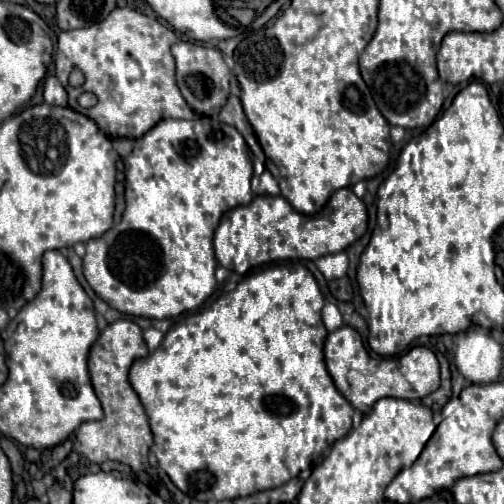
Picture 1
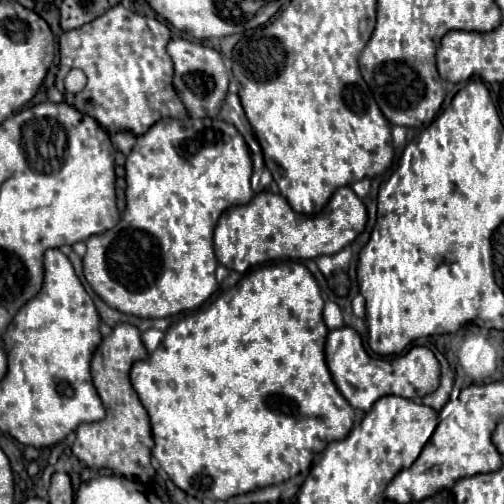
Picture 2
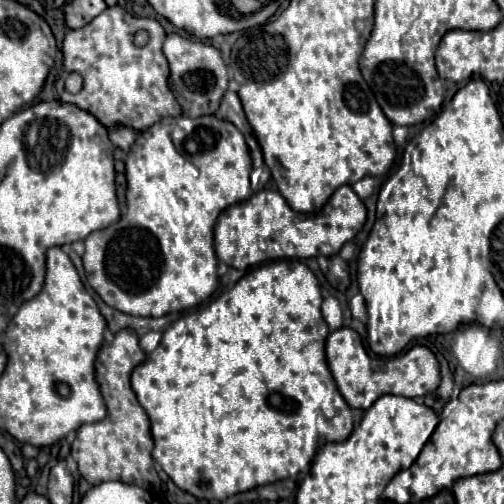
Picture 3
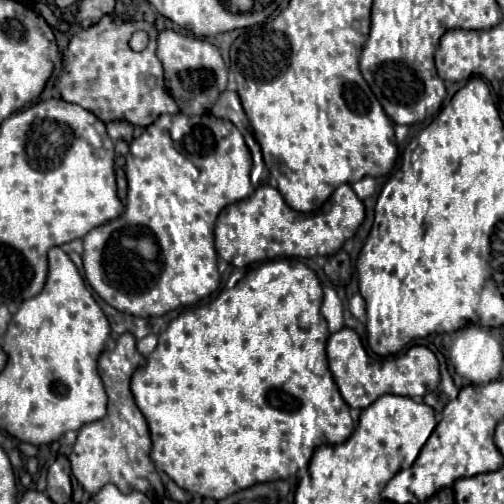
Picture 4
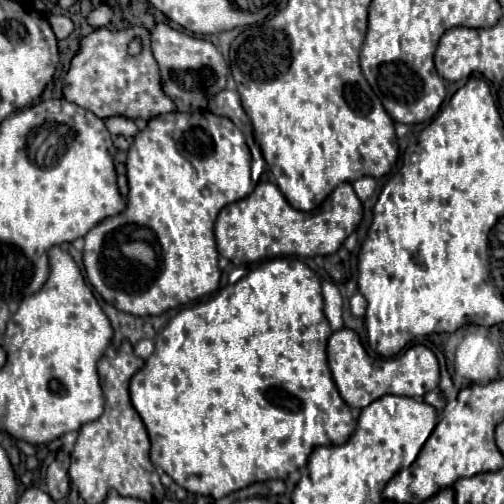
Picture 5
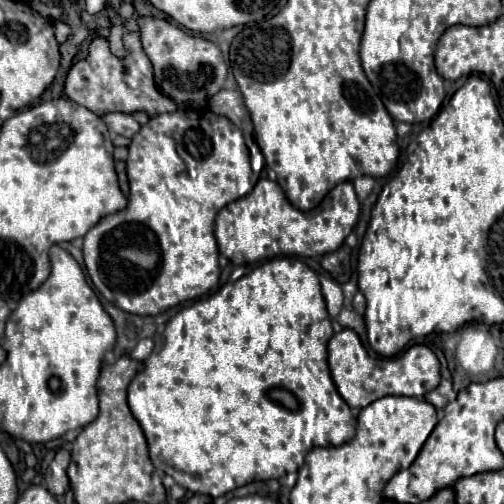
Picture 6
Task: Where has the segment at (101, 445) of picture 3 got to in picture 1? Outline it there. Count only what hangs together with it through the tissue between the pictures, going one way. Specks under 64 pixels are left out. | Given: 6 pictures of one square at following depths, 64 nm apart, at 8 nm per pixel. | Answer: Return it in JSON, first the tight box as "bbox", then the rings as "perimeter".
{"bbox":[73,320,152,470],"perimeter":[[[116,320],[108,324],[100,338],[92,344],[88,354],[88,370],[96,396],[102,402],[104,418],[98,421],[84,422],[76,433],[73,450],[88,460],[102,464],[104,460],[118,460],[130,464],[132,470],[144,470],[148,464],[148,450],[152,446],[152,432],[144,406],[138,400],[138,394],[128,382],[128,370],[136,358],[148,356],[148,346],[144,344],[142,330],[130,320]]]}

